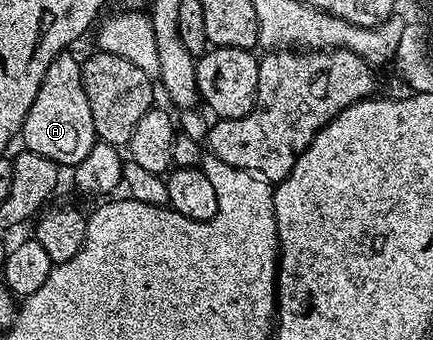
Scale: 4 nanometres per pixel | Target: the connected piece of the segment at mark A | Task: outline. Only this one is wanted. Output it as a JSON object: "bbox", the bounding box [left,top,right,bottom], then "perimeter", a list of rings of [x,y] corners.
{"bbox":[19,52,99,168],"perimeter":[[[66,52],[51,60],[51,68],[47,68],[43,84],[39,84],[39,92],[23,120],[19,135],[20,141],[25,141],[24,149],[47,156],[47,160],[61,168],[77,166],[99,141],[91,120],[91,104],[87,104],[87,92],[83,92],[82,59],[71,55]]]}

